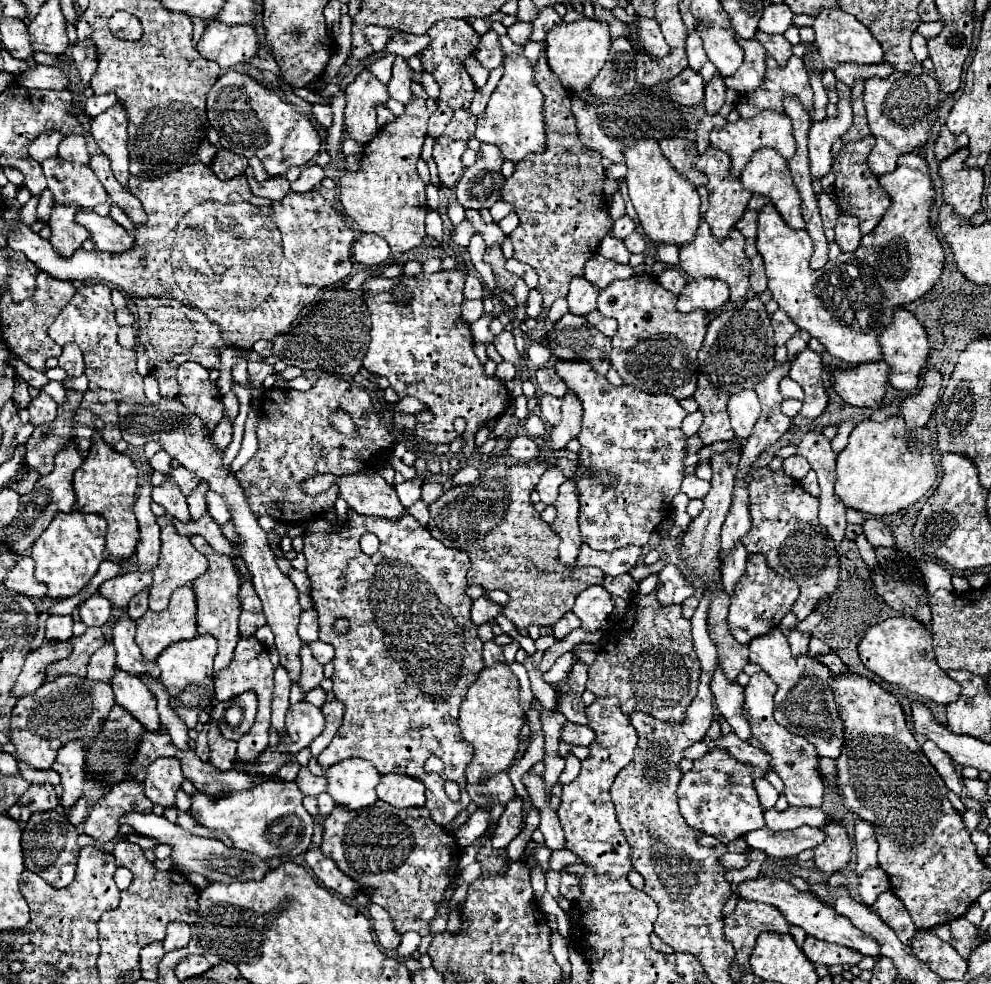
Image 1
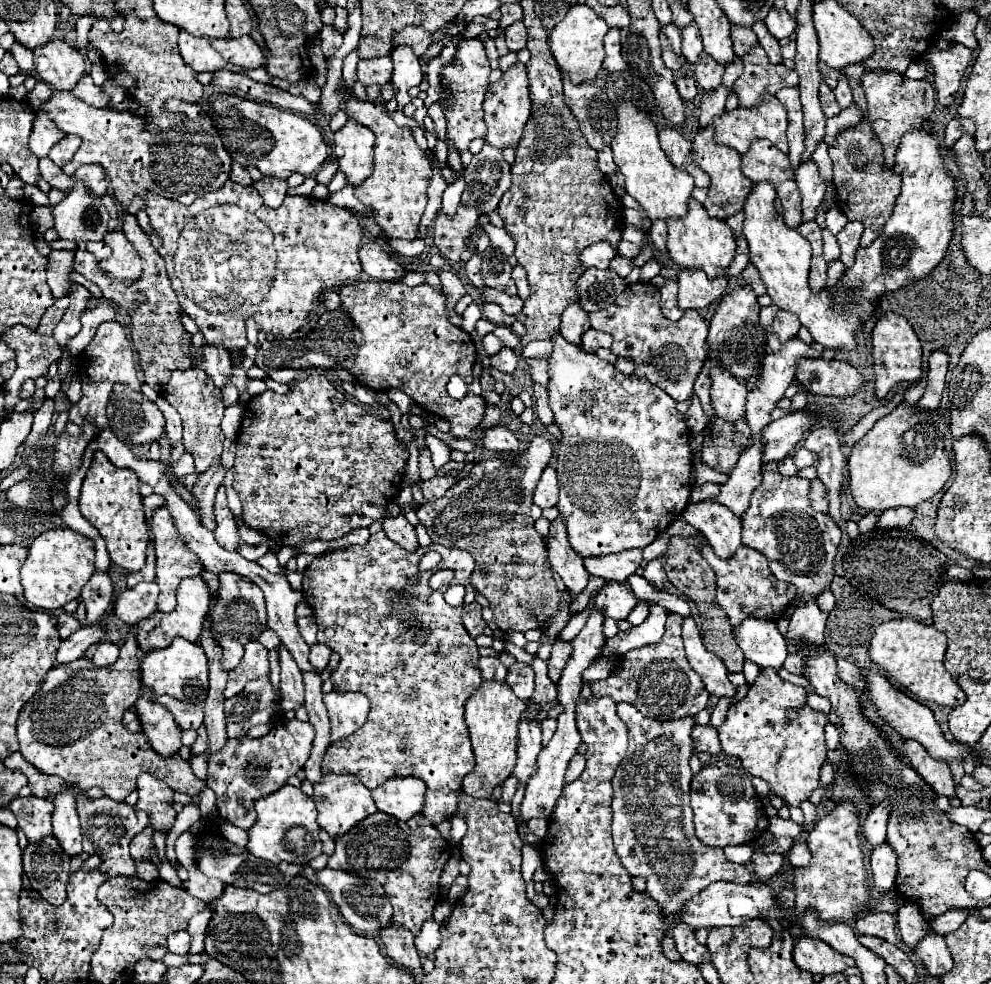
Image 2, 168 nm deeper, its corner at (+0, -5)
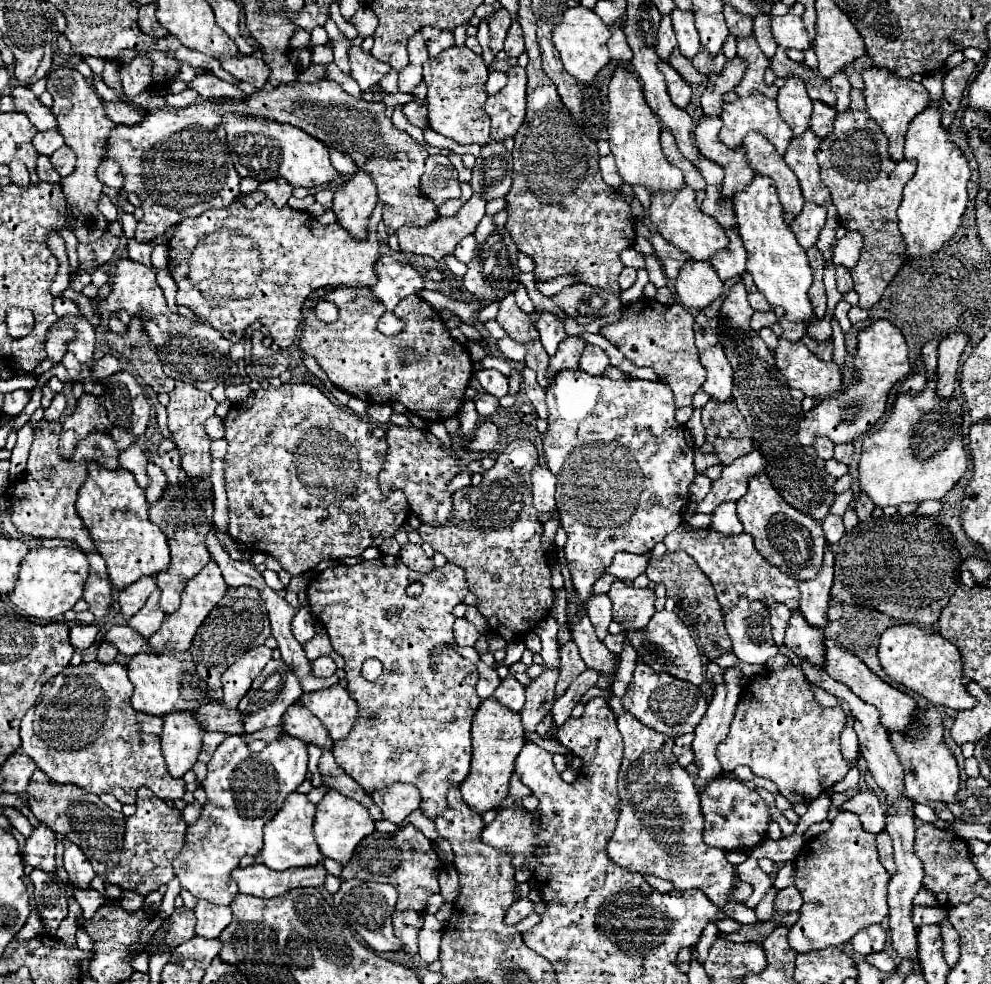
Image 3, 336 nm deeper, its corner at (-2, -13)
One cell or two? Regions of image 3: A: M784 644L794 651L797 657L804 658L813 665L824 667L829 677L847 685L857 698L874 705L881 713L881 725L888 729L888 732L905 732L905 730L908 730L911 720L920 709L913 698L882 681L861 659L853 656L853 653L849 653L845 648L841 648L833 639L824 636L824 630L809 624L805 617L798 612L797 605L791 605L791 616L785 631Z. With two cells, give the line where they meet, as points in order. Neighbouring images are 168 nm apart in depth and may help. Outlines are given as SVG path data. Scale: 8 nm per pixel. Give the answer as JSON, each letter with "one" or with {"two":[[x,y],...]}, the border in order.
{"A":{"two":[[824,636],[822,638],[824,666]]}}

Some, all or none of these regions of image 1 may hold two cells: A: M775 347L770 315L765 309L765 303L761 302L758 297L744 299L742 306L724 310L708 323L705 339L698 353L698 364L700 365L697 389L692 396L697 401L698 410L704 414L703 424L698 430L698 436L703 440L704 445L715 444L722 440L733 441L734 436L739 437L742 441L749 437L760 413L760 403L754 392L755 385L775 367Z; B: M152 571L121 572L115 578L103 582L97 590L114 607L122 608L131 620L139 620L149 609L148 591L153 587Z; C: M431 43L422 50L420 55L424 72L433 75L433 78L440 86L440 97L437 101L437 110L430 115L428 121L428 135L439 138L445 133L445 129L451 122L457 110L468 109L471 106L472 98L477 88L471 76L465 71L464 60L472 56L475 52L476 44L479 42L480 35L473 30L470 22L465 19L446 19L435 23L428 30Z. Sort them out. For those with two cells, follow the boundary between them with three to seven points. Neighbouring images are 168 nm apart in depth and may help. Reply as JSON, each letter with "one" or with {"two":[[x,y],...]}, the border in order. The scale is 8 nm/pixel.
{"A":{"two":[[753,389],[746,388],[733,392],[726,399],[726,412],[731,430],[735,435]]},"B":{"two":[[147,591],[136,595],[126,606],[126,609]]},"C":"one"}

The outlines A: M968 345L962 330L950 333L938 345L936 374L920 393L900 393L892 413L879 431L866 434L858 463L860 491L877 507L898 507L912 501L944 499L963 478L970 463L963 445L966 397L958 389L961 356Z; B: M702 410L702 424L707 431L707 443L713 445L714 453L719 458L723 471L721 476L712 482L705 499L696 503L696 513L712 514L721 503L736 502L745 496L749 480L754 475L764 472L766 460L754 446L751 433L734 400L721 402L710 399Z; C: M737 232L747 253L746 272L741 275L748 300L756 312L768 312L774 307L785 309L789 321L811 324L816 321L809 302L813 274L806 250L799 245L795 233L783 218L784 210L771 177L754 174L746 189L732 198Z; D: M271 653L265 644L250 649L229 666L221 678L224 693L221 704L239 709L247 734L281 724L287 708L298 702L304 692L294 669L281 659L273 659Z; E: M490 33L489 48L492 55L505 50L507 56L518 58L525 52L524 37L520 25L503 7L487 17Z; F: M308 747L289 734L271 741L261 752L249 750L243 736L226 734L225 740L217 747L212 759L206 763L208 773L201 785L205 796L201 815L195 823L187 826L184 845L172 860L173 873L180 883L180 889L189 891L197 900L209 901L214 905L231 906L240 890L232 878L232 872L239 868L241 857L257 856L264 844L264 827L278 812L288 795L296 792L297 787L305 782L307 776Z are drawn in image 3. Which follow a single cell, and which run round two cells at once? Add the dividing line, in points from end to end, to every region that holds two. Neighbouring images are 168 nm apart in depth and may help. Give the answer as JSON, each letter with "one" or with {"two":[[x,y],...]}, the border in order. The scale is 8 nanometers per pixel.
{"A":{"two":[[935,375],[937,378],[936,392],[939,396],[948,396],[957,388]]},"B":{"two":[[754,446],[749,452],[723,466]]},"C":{"two":[[746,272],[752,277],[758,292],[773,307]]},"D":{"two":[[272,658],[252,681],[236,708]]},"E":{"two":[[514,20],[508,26],[503,41],[504,48]]},"F":"one"}

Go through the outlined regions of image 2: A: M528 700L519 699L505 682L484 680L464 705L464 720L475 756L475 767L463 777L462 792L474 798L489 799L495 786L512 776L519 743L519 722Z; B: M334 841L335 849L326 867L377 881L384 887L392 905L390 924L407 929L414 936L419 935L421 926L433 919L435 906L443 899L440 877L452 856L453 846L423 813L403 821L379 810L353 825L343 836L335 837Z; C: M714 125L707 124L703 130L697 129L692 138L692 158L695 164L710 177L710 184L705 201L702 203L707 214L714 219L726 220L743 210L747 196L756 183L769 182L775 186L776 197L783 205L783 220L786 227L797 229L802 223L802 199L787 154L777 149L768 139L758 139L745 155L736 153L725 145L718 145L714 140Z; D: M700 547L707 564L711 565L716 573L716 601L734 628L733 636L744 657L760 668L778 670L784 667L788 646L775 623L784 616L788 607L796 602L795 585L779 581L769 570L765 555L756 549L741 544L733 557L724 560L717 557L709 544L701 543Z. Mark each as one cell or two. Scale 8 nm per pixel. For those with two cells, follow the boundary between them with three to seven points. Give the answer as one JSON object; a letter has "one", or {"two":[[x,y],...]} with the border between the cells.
{"A":"one","B":"one","C":{"two":[[742,156],[740,170],[754,183]]},"D":{"two":[[775,622],[764,618],[747,616],[734,628]]}}

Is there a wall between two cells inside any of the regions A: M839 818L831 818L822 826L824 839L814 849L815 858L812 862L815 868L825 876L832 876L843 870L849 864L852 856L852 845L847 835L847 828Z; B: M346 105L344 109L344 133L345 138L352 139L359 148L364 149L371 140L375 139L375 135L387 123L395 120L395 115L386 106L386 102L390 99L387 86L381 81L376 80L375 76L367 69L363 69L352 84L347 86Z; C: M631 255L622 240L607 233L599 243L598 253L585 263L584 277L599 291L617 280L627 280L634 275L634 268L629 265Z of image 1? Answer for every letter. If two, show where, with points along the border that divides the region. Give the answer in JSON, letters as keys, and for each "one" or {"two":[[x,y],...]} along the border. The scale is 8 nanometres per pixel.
{"A":"one","B":{"two":[[384,104],[379,103],[374,108],[374,116],[379,129]]},"C":{"two":[[597,253],[618,263],[628,265]]}}

